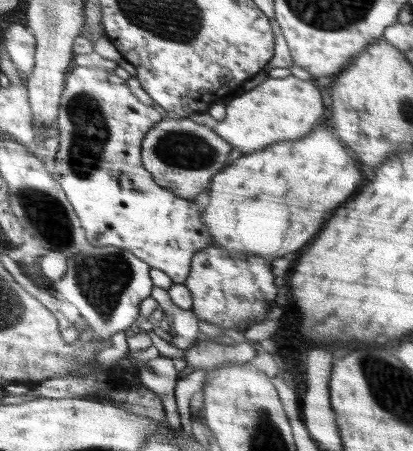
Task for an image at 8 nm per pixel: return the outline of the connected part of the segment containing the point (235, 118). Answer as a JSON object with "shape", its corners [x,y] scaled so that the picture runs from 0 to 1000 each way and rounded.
{"shape":[[[707,164],[683,175],[663,175],[649,169],[639,182],[620,191],[620,197],[593,202],[586,211],[571,213],[547,228],[547,259],[525,268],[516,288],[518,295],[528,297],[528,304],[564,322],[574,341],[586,344],[576,335],[615,339],[615,335],[634,335],[651,322],[676,317],[676,313],[707,313],[709,308],[741,304],[758,290],[760,277],[770,273],[780,251],[785,251],[780,211],[751,180],[717,175]]]}

